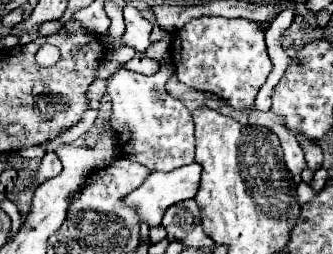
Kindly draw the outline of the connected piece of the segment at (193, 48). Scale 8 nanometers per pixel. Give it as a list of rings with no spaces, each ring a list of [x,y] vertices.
[[[203,16],[187,22],[173,36],[171,60],[175,60],[179,82],[201,92],[217,94],[237,110],[253,108],[257,90],[273,70],[265,48],[265,34],[259,30],[257,22],[247,18]]]

